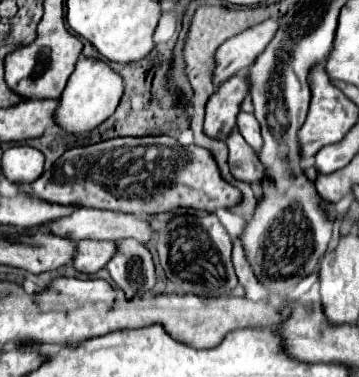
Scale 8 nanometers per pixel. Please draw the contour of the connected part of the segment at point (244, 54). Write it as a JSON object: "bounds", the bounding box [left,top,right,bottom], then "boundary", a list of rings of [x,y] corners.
{"bounds":[214,19,278,85],"boundary":[[[266,19],[258,25],[252,25],[244,29],[242,33],[230,37],[226,43],[220,45],[216,53],[216,71],[214,71],[214,83],[220,85],[228,77],[244,71],[256,57],[266,49],[266,45],[276,35],[278,21]]]}

